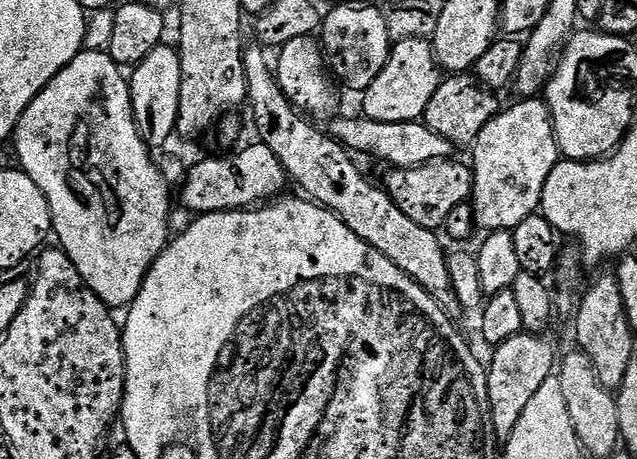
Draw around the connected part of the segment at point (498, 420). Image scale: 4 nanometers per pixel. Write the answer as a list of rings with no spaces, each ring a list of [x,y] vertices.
[[[522,333],[507,341],[496,344],[493,360],[487,363],[489,377],[489,404],[493,431],[498,440],[507,441],[523,417],[523,409],[537,398],[539,389],[551,378],[555,371],[553,347],[537,333]]]

